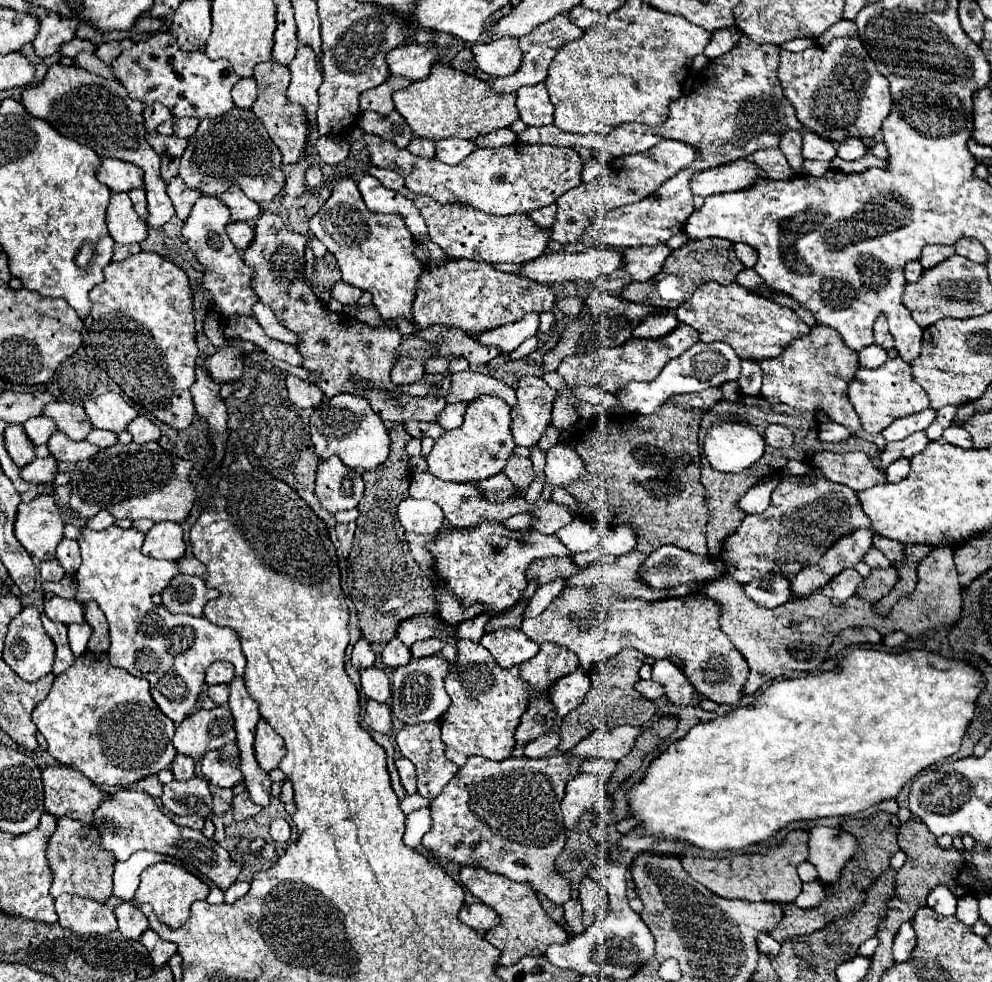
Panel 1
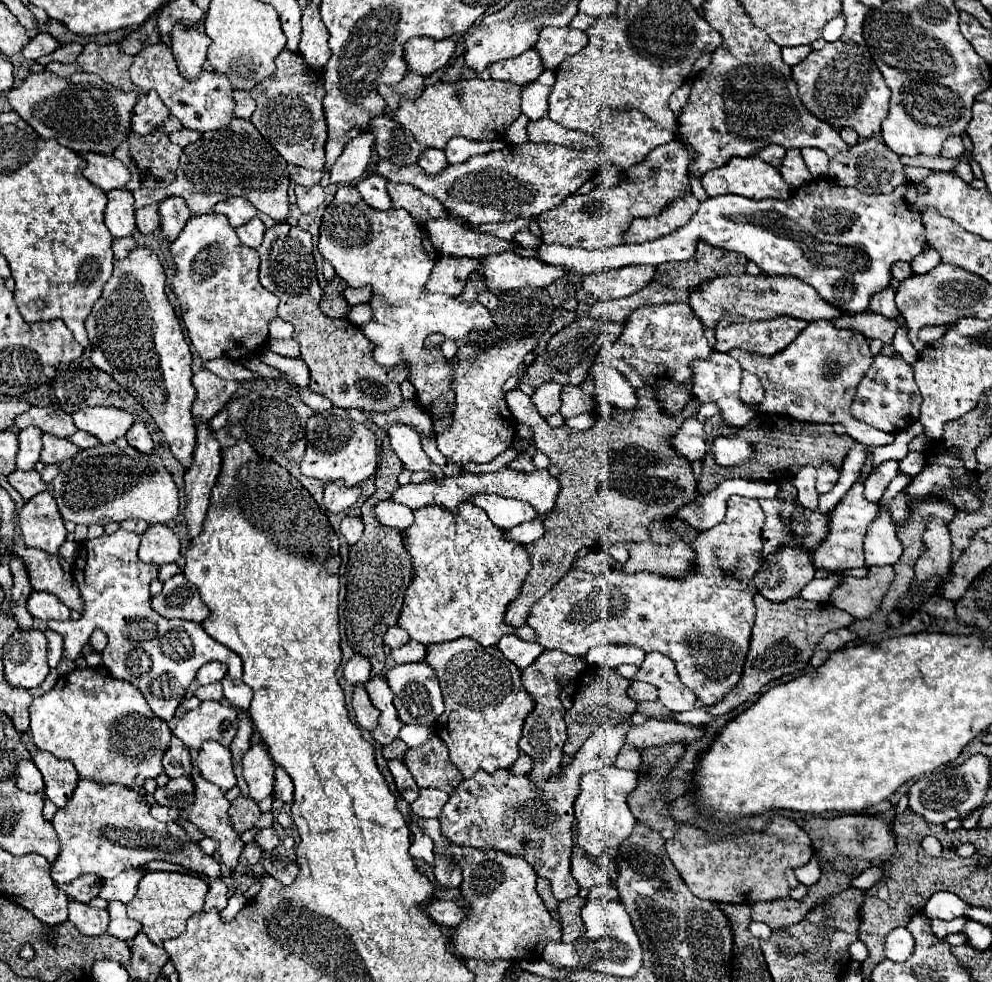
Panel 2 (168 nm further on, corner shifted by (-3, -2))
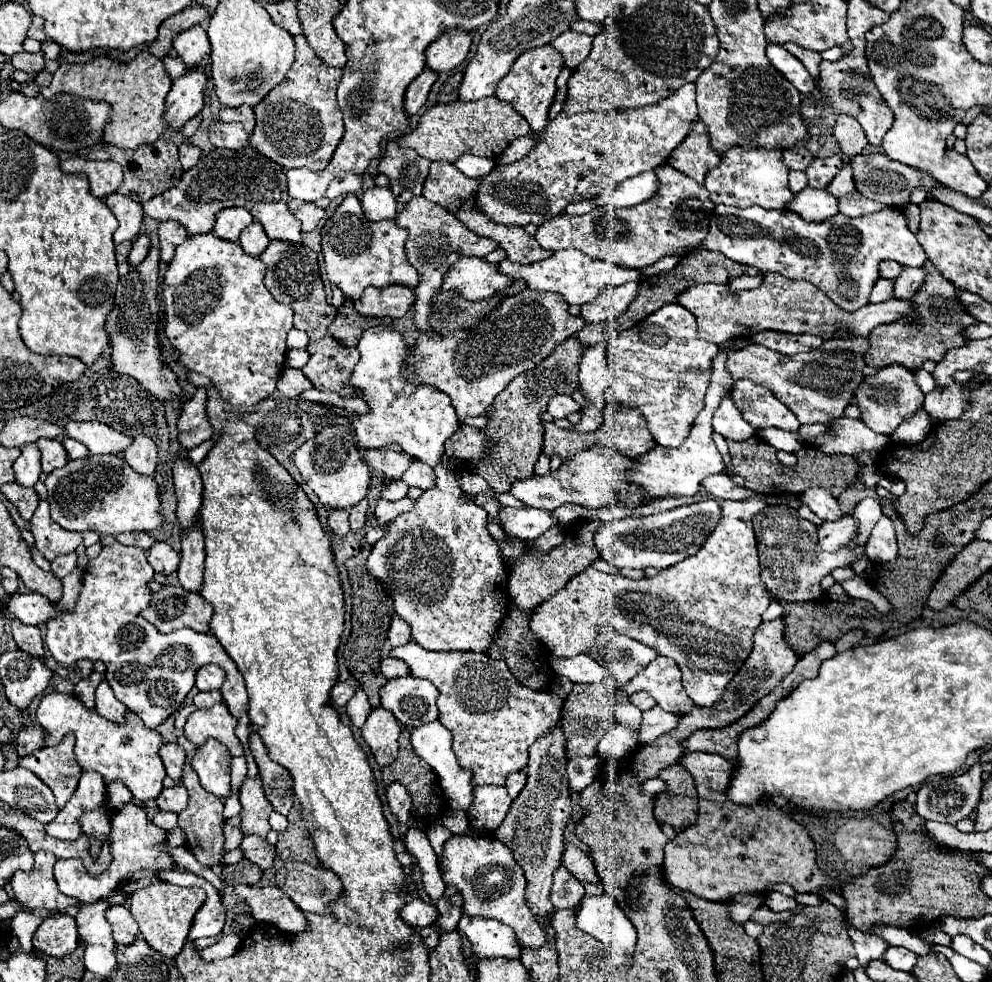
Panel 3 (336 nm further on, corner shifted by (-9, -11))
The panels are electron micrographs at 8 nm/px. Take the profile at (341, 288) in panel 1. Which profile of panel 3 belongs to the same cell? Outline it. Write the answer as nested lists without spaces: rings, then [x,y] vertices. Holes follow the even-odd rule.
[[[389,286],[387,290],[367,288],[363,296],[355,300],[355,310],[363,316],[403,318],[413,302],[415,294],[403,286]]]

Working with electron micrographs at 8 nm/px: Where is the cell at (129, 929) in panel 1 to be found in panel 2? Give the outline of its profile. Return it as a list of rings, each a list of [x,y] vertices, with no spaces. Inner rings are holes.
[[[111,901],[109,907],[107,907],[107,911],[109,911],[109,927],[107,927],[107,931],[113,937],[123,939],[123,941],[129,943],[141,931],[141,925],[137,921],[133,921],[133,919],[127,917],[125,903]]]

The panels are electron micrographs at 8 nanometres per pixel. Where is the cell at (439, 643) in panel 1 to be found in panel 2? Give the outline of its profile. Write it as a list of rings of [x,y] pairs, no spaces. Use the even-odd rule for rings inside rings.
[[[407,641],[407,645],[401,645],[391,651],[391,657],[395,663],[415,663],[425,659],[425,645],[417,641]]]

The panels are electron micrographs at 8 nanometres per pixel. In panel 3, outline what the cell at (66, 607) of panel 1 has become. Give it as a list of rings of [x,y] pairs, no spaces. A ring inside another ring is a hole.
[[[35,592],[13,594],[5,600],[5,606],[15,618],[19,618],[23,624],[31,624],[31,626],[47,624],[57,614],[57,610],[49,602],[49,598],[43,598],[41,594],[35,594]]]

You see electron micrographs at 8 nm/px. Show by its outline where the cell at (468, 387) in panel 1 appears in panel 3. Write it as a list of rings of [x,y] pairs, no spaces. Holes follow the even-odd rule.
[[[423,196],[411,198],[403,206],[403,210],[397,214],[395,222],[397,222],[397,226],[409,230],[407,254],[409,254],[409,260],[415,266],[415,270],[419,270],[419,274],[423,274],[423,282],[419,284],[419,290],[415,290],[417,298],[415,298],[415,318],[413,318],[413,322],[415,322],[415,328],[419,330],[419,336],[433,336],[437,332],[429,324],[431,308],[425,308],[425,306],[431,304],[431,298],[435,296],[435,290],[441,288],[443,274],[459,258],[463,258],[463,256],[485,256],[491,250],[499,248],[499,242],[495,242],[491,238],[485,238],[485,236],[479,236],[479,234],[473,234],[459,218],[455,218],[455,214],[451,214],[443,206],[437,206],[435,202],[429,202]]]

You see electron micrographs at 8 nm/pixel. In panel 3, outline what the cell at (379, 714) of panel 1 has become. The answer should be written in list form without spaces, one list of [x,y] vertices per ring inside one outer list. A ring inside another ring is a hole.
[[[359,688],[359,690],[355,692],[355,696],[347,702],[347,714],[349,714],[351,722],[353,722],[357,728],[361,728],[363,722],[367,722],[369,712],[371,712],[371,704],[369,704],[369,700],[367,700],[367,694]]]

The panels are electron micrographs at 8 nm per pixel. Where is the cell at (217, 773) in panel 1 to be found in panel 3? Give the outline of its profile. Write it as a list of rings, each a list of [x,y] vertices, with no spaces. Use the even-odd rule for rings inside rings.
[[[213,738],[207,740],[201,748],[197,748],[197,754],[191,760],[191,766],[195,768],[201,786],[223,800],[231,794],[229,764],[231,764],[229,750],[223,744],[215,742]]]

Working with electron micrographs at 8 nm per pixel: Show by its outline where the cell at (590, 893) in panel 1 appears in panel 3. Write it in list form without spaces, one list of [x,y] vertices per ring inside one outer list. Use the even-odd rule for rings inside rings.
[[[571,842],[565,846],[563,862],[561,862],[561,864],[563,864],[577,880],[581,880],[581,882],[591,882],[591,884],[601,884],[593,860],[591,860],[581,848],[573,846]]]

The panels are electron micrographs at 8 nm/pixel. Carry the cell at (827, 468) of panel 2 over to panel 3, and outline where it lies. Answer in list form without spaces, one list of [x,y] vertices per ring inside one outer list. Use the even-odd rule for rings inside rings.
[[[809,488],[803,492],[801,500],[821,518],[821,520],[837,520],[841,518],[841,508],[837,500],[825,488]]]

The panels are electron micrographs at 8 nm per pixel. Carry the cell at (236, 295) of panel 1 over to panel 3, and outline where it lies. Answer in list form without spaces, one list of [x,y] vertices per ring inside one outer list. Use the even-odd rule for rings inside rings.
[[[207,232],[207,234],[195,234],[189,236],[177,250],[173,260],[169,262],[169,268],[165,272],[165,286],[163,286],[163,312],[165,312],[165,334],[169,336],[171,344],[177,348],[179,352],[179,362],[183,366],[187,366],[193,372],[205,374],[207,378],[211,378],[211,382],[215,384],[215,388],[219,390],[219,394],[229,400],[231,404],[257,404],[261,400],[265,400],[269,394],[275,392],[275,380],[279,376],[279,372],[283,370],[283,354],[285,354],[285,336],[287,332],[293,328],[293,310],[289,306],[283,306],[281,302],[275,302],[275,298],[265,290],[263,286],[263,278],[265,278],[267,268],[263,266],[263,262],[259,262],[259,258],[251,258],[249,254],[243,252],[243,248],[237,242],[231,240],[223,240],[217,238],[215,234]]]

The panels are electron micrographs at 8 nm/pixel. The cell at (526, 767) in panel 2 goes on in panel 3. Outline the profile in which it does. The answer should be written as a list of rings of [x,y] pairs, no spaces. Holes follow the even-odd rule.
[[[523,770],[523,772],[515,772],[515,774],[509,774],[505,786],[507,786],[511,798],[517,798],[517,796],[519,796],[519,792],[521,792],[523,786],[525,786],[525,782],[527,782],[527,774],[525,774],[525,770]]]

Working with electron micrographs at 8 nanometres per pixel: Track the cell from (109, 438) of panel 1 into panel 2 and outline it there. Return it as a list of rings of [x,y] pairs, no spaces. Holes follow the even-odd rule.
[[[77,431],[77,433],[69,435],[69,441],[71,441],[73,445],[77,445],[79,449],[89,449],[89,447],[95,447],[95,445],[99,443],[99,441],[97,441],[93,435],[83,433],[83,431]]]

